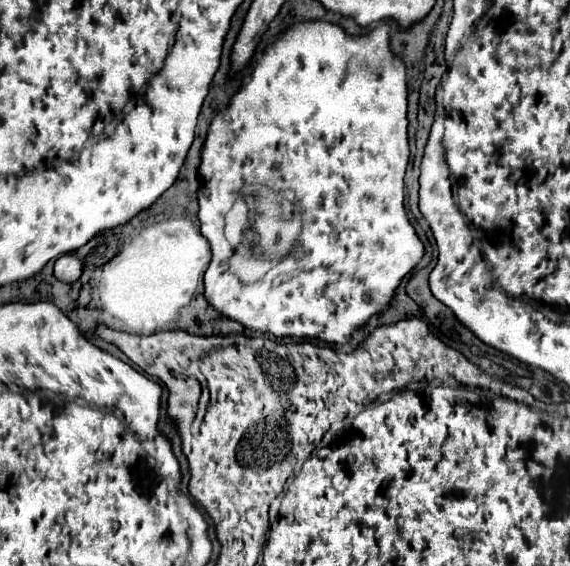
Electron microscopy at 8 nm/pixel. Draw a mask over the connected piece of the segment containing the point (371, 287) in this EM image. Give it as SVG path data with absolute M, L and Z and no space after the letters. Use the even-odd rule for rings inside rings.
M303 21L279 35L277 43L253 67L249 83L239 91L233 95L229 107L213 117L201 153L199 171L203 187L199 191L199 221L201 233L209 239L213 251L211 265L205 271L205 297L225 317L265 335L319 339L343 345L349 341L353 329L389 305L399 281L423 257L423 243L405 217L403 207L403 177L409 161L405 65L389 49L387 25L373 29L367 37L349 37L339 25ZM247 185L293 189L294 210L307 221L318 219L318 227L313 227L315 244L309 244L313 235L301 233L303 250L293 259L293 271L287 265L287 272L283 272L284 261L281 261L263 279L249 285L229 273L233 247L223 235L225 215L241 187ZM331 203L335 203L335 213L329 211Z

